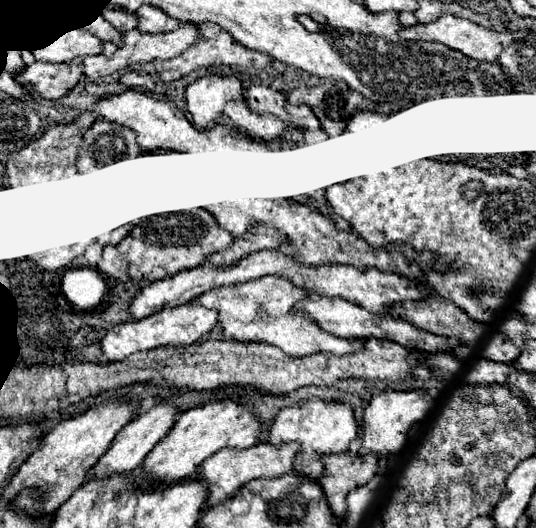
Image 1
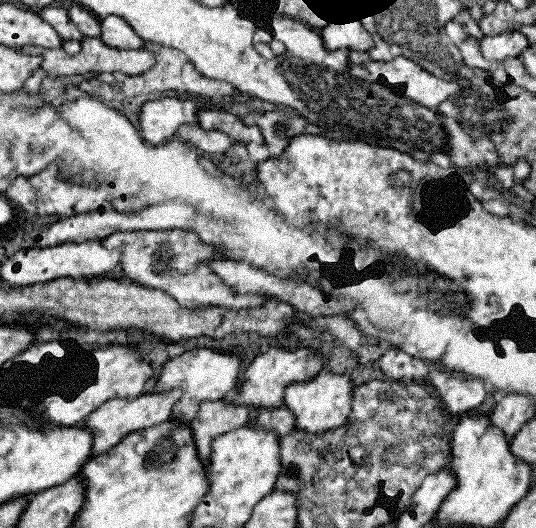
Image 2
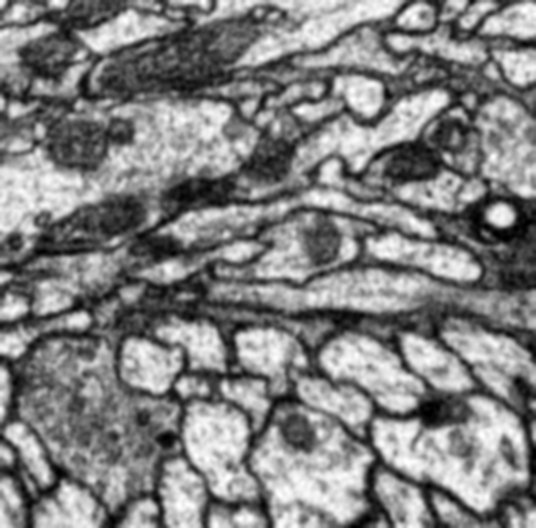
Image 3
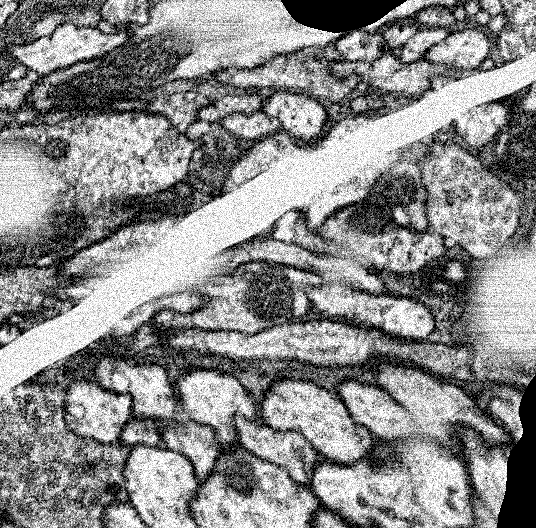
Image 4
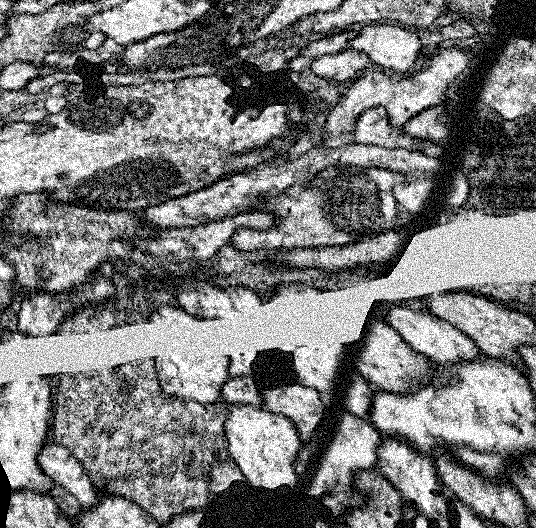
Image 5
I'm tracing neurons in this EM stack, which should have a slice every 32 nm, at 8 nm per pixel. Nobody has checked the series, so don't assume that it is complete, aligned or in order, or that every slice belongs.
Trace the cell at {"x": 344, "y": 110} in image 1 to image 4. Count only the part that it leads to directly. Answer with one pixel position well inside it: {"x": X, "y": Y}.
{"x": 181, "y": 109}

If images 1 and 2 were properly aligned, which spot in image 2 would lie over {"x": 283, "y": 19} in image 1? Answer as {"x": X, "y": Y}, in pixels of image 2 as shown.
{"x": 246, "y": 49}

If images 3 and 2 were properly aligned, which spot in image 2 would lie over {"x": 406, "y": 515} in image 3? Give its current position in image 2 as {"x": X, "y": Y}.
{"x": 50, "y": 520}

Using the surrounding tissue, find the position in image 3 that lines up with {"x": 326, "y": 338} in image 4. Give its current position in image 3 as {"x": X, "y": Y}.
{"x": 375, "y": 283}

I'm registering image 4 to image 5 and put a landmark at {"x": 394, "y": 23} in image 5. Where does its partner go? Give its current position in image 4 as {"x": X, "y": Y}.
{"x": 308, "y": 94}

